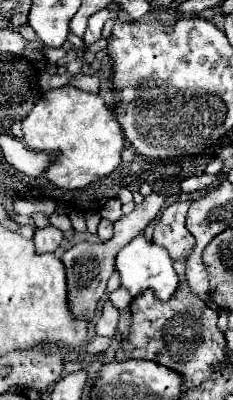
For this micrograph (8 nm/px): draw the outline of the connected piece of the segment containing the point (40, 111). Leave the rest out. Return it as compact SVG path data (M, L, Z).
M72 86L54 90L54 92L44 92L38 104L32 108L32 112L22 120L22 132L24 132L24 142L30 150L34 152L46 152L52 158L52 164L46 170L46 176L52 184L58 188L84 188L104 176L108 176L116 166L120 164L120 152L124 148L124 136L118 126L118 122L112 116L112 110L106 106L106 102L98 94L82 92Z

